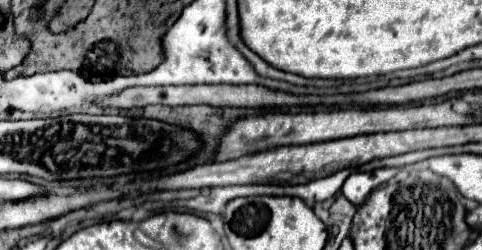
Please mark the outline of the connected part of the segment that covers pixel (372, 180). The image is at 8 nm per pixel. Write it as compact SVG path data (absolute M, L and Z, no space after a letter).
M379 168L379 170L373 170L373 172L353 172L341 192L343 196L353 202L353 204L363 204L363 200L383 182L387 182L391 176L395 176L399 172L399 168Z

